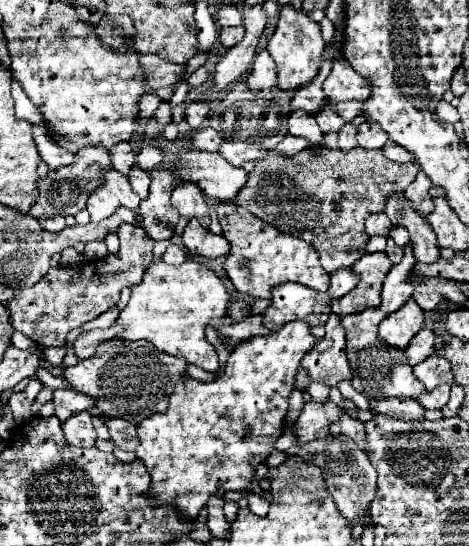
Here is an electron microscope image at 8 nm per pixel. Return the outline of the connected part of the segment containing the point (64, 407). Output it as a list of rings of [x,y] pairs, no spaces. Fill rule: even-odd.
[[[56,390],[54,398],[52,398],[52,404],[54,404],[56,418],[60,422],[64,422],[74,414],[92,408],[94,400],[90,400],[90,396],[82,396],[76,390]]]

